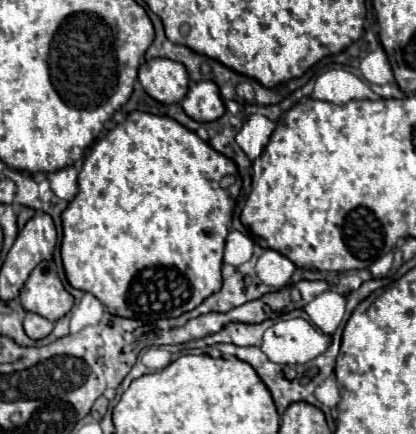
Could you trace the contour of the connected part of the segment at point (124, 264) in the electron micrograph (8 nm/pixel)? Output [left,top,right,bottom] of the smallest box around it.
[60,111,240,321]

